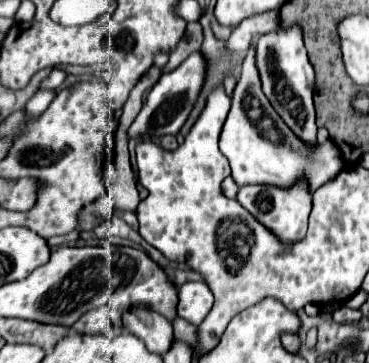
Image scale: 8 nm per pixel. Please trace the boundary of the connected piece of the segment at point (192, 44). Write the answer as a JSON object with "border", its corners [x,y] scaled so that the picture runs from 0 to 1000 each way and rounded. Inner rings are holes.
{"border":[[[539,61],[507,66],[496,105],[491,105],[491,110],[485,110],[485,121],[474,127],[474,138],[458,149],[458,171],[436,187],[436,204],[474,193],[474,187],[480,187],[480,182],[485,182],[485,176],[512,154],[512,149],[523,149],[523,143],[534,143],[534,138],[539,138],[545,116],[550,116],[545,66],[539,66]]]}

